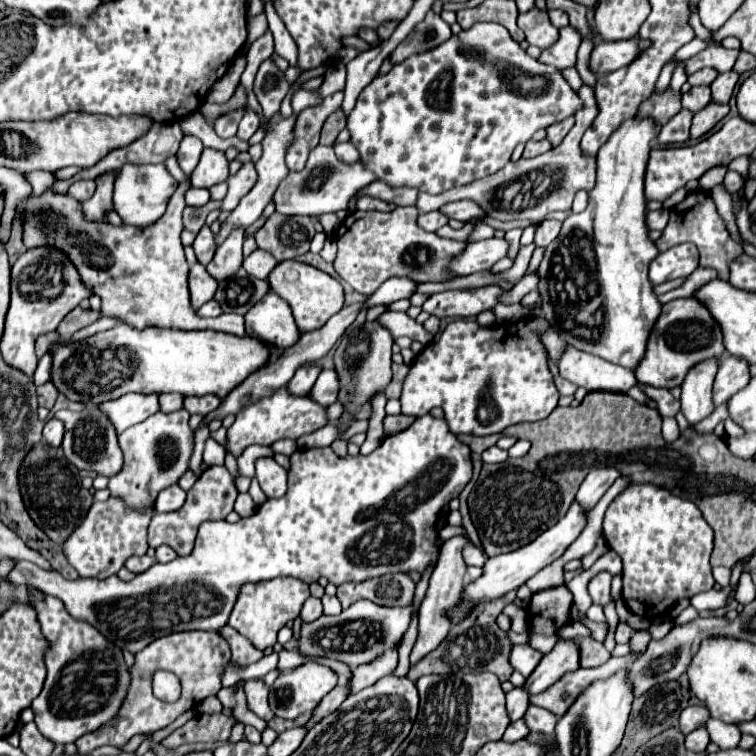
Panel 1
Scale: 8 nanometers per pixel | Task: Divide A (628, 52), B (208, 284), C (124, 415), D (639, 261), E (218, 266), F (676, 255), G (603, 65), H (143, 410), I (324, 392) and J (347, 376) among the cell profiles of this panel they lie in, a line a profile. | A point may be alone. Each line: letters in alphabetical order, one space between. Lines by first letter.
A G
B
C H
D
E
F
I
J

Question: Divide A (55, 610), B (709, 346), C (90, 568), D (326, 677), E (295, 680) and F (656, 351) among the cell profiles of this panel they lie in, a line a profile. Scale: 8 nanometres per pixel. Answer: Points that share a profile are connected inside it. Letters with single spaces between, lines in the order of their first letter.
A
B F
C
D E

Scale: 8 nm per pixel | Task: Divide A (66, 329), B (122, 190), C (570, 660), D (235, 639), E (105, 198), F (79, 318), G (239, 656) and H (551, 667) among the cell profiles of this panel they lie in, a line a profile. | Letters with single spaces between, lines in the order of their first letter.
A F
B
C H
D G
E

